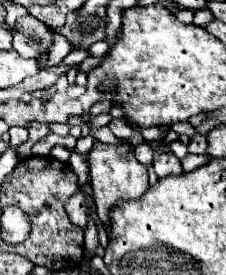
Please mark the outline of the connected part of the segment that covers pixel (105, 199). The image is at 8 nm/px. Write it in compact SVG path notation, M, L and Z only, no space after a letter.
M93 143L93 149L89 151L89 169L91 169L91 189L97 203L97 213L109 231L109 209L111 203L119 199L135 199L143 195L143 189L149 187L147 181L147 167L139 163L133 155L133 145L107 145L107 143Z

